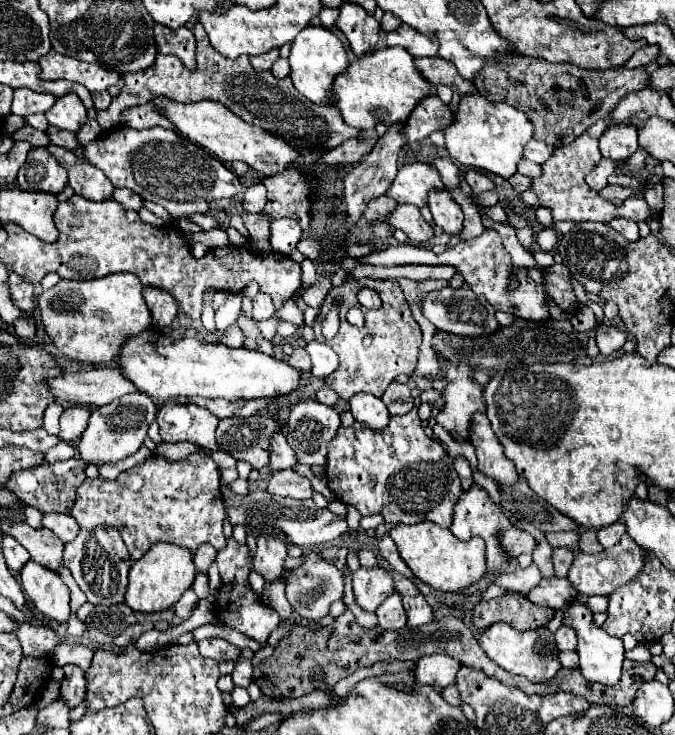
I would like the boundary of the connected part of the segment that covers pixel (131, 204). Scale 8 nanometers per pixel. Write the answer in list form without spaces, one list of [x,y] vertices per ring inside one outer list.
[[[115,189],[113,199],[115,199],[115,201],[119,201],[125,209],[139,211],[139,209],[143,207],[143,199],[141,199],[137,193],[131,193],[129,189]]]

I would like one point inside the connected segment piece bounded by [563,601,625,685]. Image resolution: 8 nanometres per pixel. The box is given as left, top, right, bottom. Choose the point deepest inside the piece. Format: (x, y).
(601, 656)

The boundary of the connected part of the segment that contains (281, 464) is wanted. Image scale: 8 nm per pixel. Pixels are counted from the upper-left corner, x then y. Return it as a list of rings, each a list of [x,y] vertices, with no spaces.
[[[275,431],[271,437],[271,455],[269,455],[269,471],[281,471],[281,469],[291,469],[295,465],[295,453],[289,447],[283,431]]]

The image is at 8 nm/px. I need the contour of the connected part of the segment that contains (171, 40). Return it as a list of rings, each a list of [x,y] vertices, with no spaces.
[[[155,25],[155,45],[159,53],[175,55],[183,61],[189,71],[195,71],[195,37],[193,31],[187,27],[167,29],[163,25]]]

